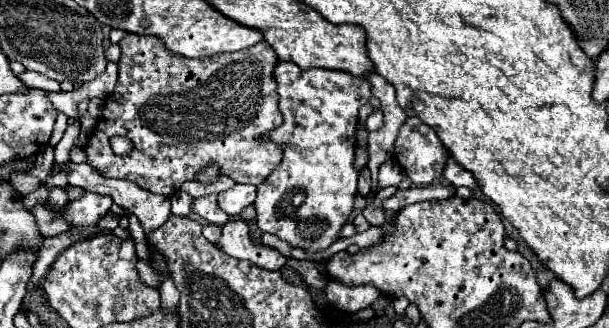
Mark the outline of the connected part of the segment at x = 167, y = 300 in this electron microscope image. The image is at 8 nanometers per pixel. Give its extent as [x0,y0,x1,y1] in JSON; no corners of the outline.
[159,274,179,308]

